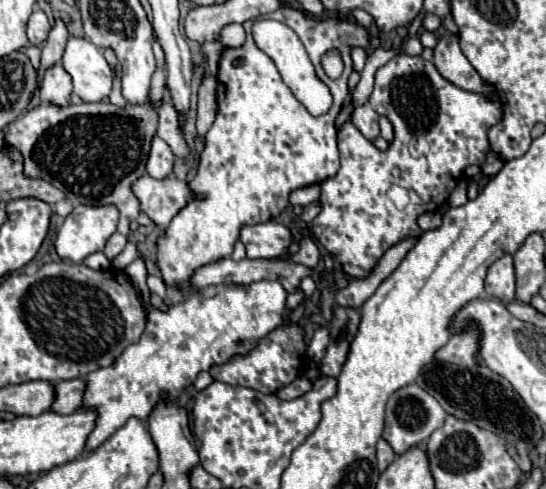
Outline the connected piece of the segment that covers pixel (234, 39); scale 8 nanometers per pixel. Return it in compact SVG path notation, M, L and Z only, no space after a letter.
M230 23L230 25L226 25L220 31L220 37L222 37L222 45L224 47L228 47L228 45L236 47L236 45L242 45L244 43L246 33L244 33L244 27L240 23Z

